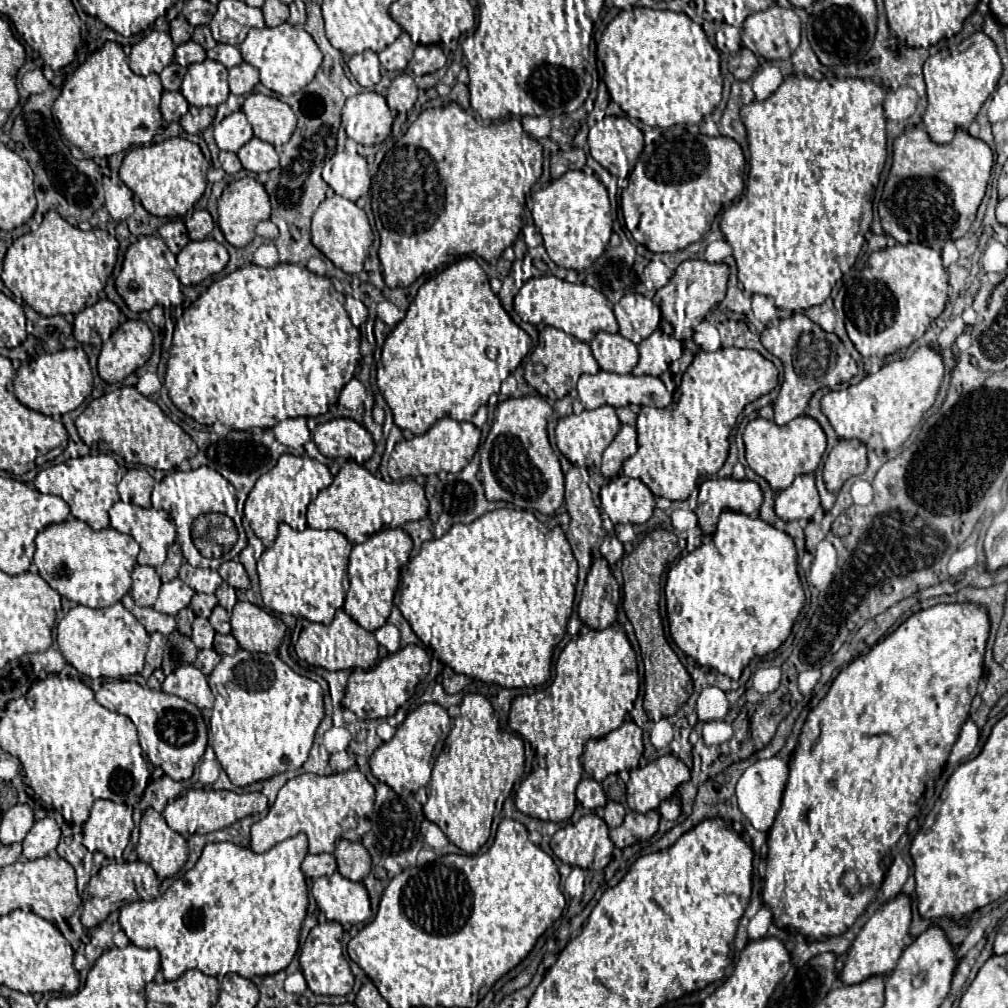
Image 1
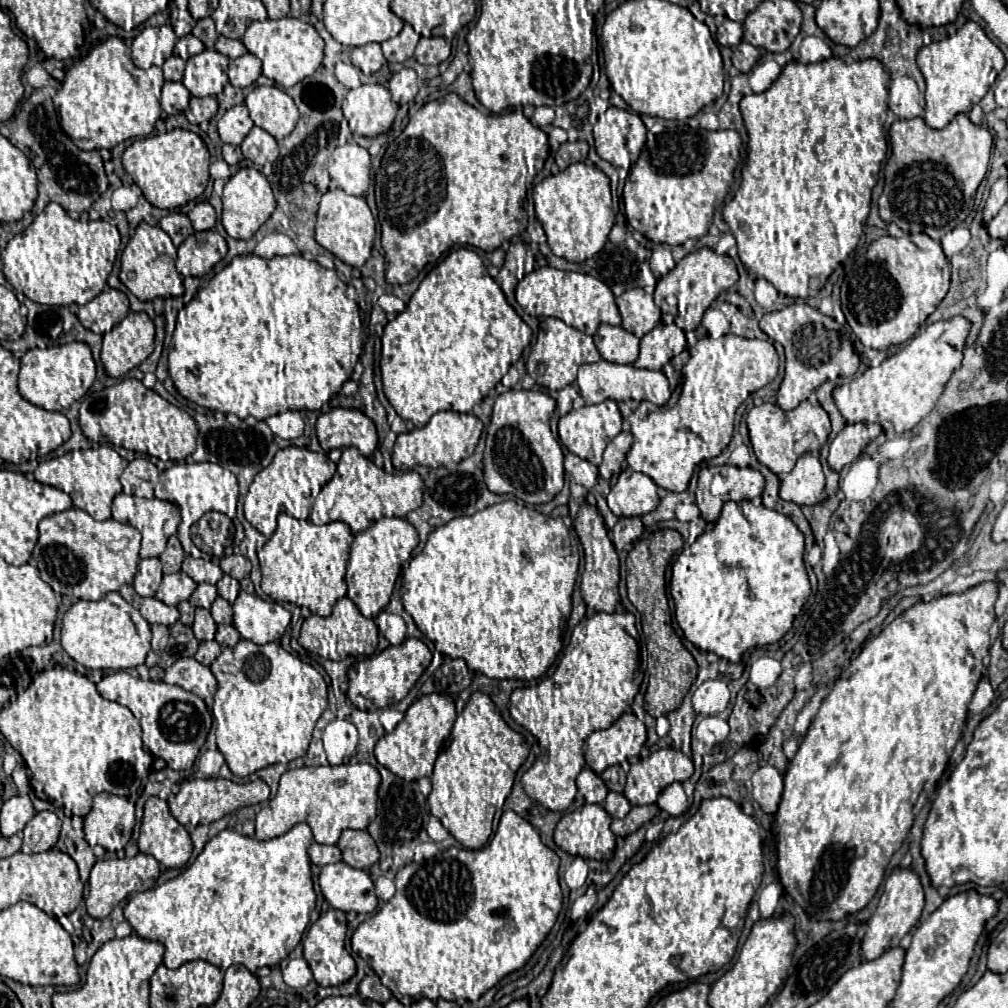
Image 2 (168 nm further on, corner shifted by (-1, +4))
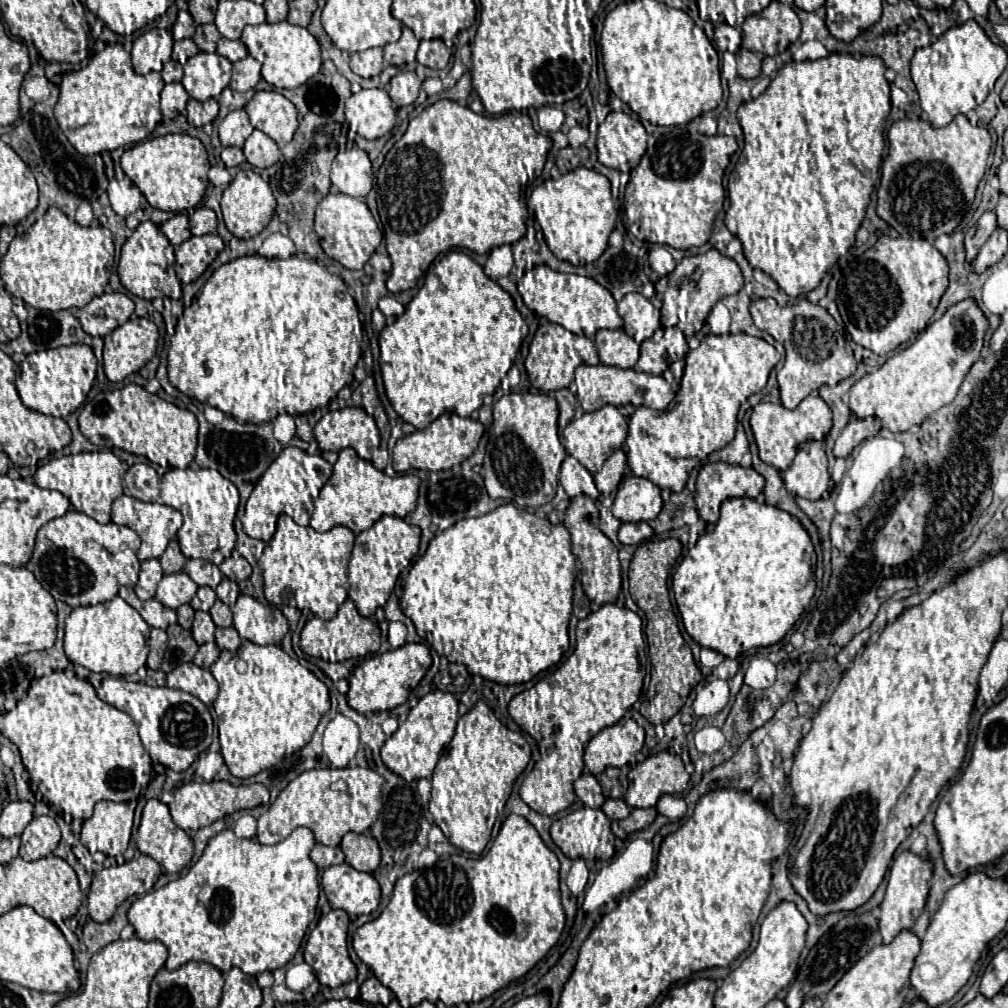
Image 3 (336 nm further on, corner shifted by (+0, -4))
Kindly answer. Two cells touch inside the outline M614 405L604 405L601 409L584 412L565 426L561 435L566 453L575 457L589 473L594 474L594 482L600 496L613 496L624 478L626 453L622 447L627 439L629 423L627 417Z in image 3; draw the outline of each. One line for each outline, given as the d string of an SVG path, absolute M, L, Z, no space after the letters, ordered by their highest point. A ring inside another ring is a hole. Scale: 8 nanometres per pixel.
M604 405L601 409L581 413L578 418L574 418L565 426L561 435L566 453L575 457L591 474L599 472L613 452L622 450L627 439L628 419L623 417L617 408L614 405Z
M623 450L613 452L606 459L603 467L599 472L594 473L594 482L597 490L600 491L600 496L613 496L618 485L624 478L626 467L626 453Z

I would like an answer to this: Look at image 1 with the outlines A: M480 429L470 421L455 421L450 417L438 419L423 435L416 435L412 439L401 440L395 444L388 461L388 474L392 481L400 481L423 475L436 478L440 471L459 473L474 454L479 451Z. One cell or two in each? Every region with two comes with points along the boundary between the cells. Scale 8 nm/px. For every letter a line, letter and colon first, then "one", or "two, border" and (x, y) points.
A: one

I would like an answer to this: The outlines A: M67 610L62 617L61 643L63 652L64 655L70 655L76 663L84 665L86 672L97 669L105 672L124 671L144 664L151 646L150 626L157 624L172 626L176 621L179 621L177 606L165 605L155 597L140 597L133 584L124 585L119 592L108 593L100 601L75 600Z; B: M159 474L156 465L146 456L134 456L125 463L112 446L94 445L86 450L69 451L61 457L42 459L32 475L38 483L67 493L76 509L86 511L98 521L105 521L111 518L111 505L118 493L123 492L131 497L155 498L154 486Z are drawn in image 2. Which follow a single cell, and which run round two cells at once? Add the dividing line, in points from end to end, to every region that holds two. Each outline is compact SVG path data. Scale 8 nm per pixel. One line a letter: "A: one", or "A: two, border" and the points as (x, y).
A: two, border (119, 592), (135, 608), (150, 625)
B: two, border (125, 463), (122, 472), (118, 476), (123, 491)

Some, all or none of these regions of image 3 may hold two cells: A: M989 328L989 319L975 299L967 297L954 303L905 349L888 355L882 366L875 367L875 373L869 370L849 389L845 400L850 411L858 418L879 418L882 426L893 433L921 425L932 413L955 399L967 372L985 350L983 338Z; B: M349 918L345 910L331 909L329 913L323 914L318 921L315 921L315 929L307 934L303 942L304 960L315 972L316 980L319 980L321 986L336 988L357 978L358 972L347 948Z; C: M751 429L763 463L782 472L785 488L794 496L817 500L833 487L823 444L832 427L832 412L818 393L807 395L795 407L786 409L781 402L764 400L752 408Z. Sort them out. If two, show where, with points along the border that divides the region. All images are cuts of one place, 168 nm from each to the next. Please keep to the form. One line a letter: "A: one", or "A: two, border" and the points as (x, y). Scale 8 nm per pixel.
A: one
B: one
C: two, border (823, 440), (812, 439), (802, 442), (796, 448), (792, 460), (782, 472)

